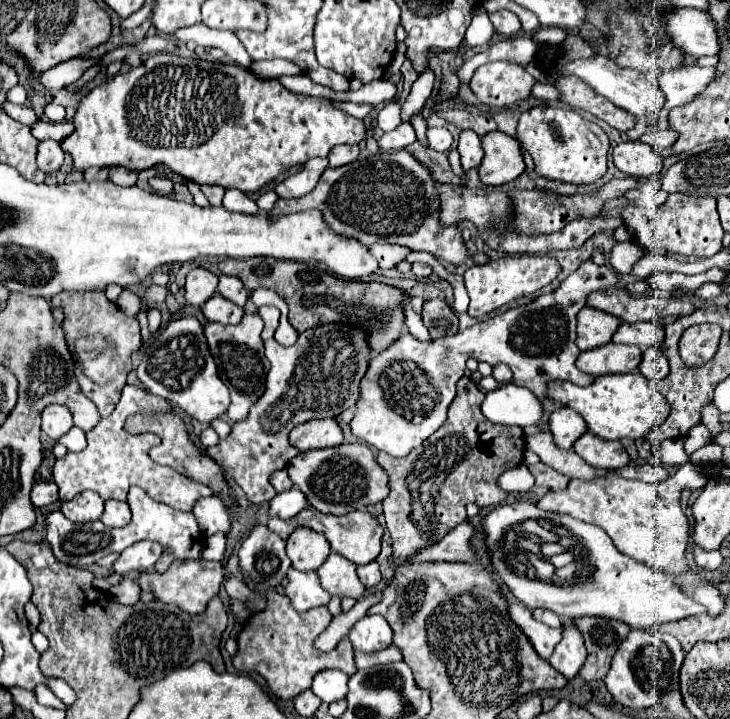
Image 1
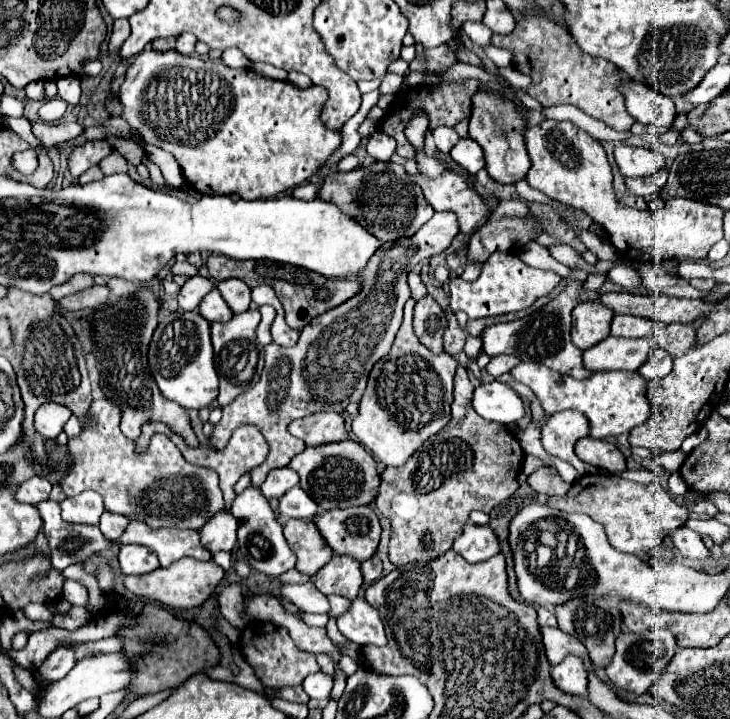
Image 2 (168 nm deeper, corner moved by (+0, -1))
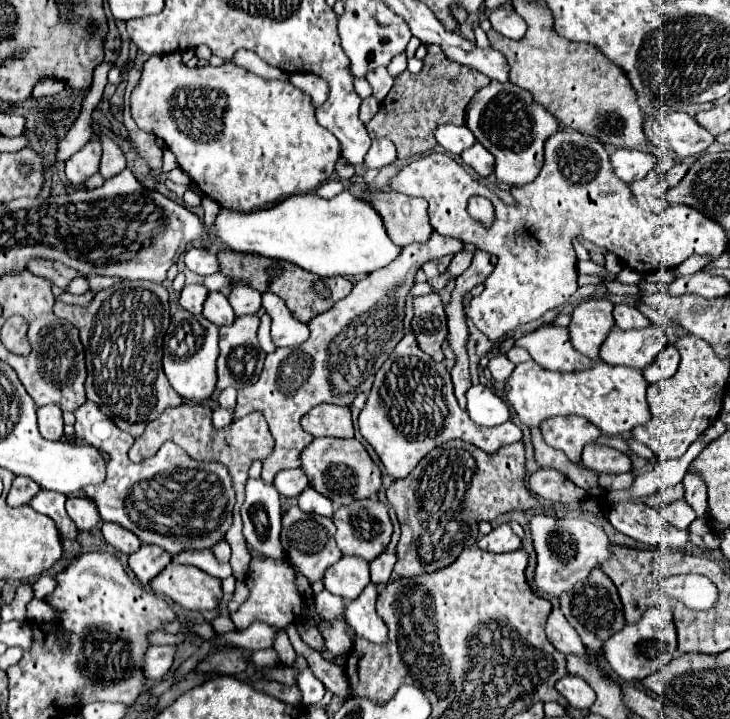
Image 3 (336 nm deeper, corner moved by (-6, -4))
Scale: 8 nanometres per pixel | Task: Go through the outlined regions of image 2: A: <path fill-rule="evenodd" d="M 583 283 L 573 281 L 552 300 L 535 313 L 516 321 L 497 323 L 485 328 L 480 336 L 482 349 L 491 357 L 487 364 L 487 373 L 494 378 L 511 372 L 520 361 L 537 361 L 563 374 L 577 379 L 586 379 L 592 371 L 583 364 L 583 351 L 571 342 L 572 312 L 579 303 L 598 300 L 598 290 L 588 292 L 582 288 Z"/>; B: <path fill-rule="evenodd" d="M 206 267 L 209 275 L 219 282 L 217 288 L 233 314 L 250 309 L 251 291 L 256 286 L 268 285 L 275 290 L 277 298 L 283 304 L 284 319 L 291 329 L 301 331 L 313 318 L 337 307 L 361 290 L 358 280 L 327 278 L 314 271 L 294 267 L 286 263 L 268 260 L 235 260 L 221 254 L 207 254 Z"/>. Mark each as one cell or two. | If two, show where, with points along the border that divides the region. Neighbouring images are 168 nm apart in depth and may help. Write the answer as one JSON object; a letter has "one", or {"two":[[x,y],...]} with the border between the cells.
{"A":{"two":[[491,357],[495,354],[510,353],[520,360]]},"B":{"two":[[219,282],[224,278],[236,277],[243,281],[251,290]]}}

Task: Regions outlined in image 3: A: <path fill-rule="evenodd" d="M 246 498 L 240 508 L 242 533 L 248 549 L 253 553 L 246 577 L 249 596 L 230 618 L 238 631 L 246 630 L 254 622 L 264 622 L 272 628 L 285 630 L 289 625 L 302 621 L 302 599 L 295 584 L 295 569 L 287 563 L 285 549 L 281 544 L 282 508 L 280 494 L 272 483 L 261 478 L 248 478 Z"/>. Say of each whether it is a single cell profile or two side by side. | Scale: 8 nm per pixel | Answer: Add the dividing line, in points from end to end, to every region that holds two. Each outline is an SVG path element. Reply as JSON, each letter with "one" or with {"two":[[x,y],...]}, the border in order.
{"A":{"two":[[253,555],[258,554],[262,557],[270,557],[277,561],[286,562]]}}

